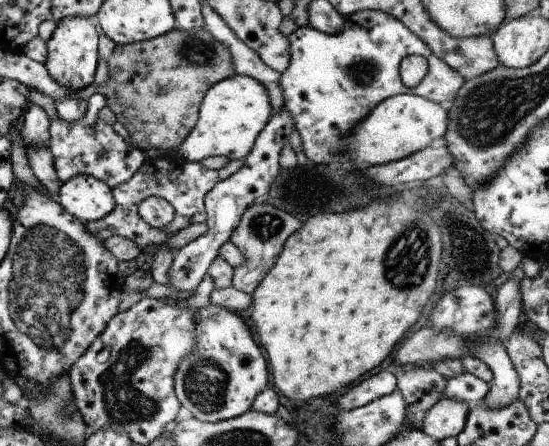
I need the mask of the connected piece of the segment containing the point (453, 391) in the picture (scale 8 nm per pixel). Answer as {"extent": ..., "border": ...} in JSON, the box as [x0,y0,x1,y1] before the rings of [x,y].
{"extent":[443,372,490,406],"border":[[[466,372],[458,375],[456,379],[446,380],[443,397],[458,399],[458,401],[464,401],[464,403],[473,406],[486,397],[489,386],[490,384],[486,383],[482,378]]]}

